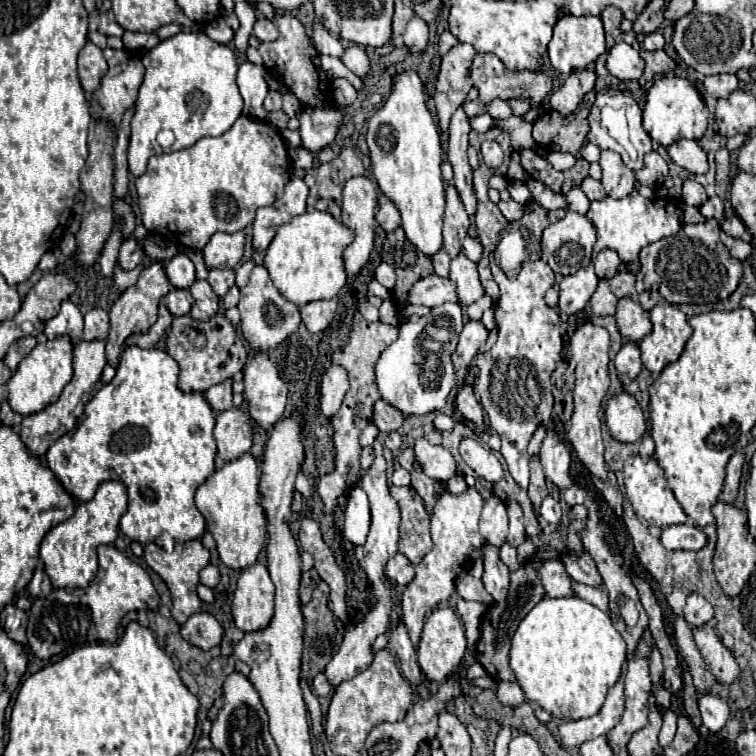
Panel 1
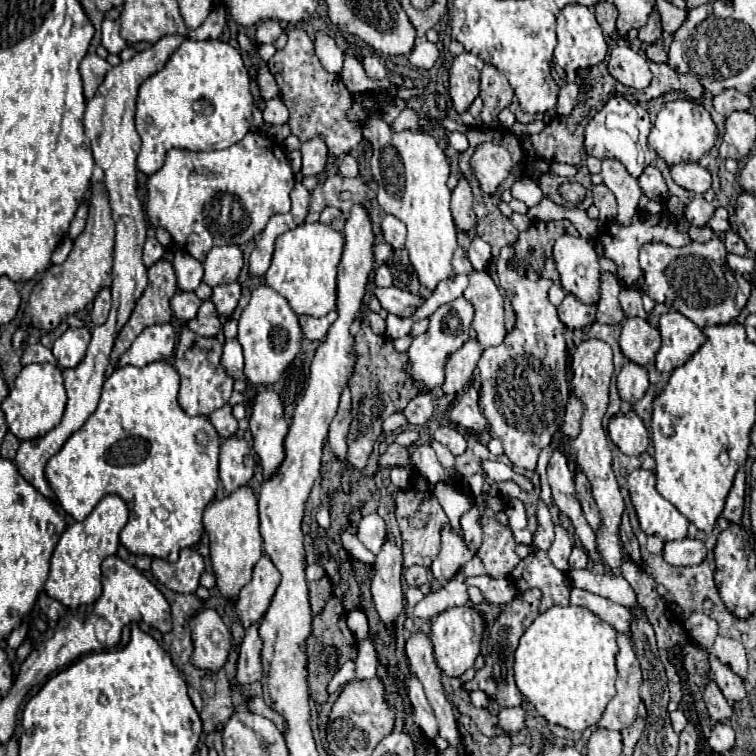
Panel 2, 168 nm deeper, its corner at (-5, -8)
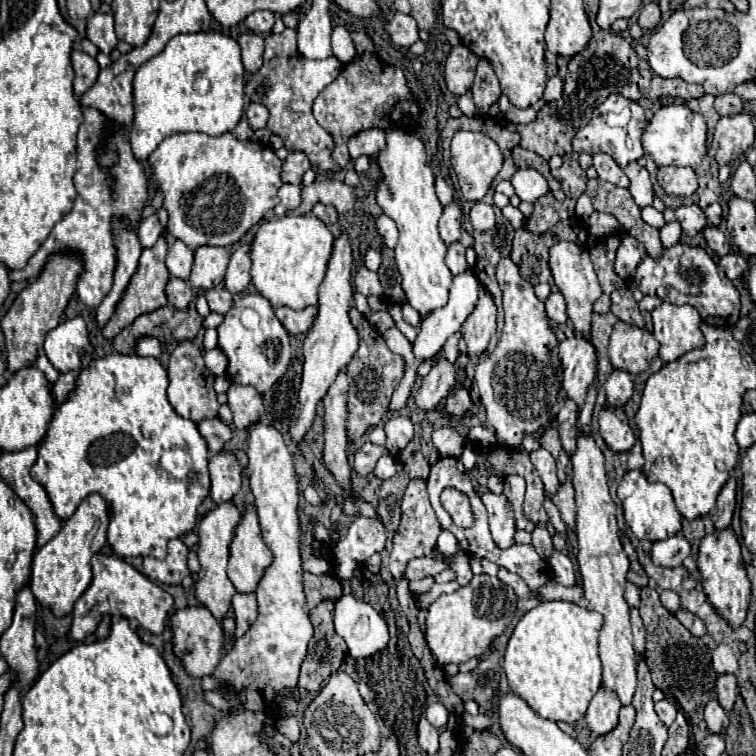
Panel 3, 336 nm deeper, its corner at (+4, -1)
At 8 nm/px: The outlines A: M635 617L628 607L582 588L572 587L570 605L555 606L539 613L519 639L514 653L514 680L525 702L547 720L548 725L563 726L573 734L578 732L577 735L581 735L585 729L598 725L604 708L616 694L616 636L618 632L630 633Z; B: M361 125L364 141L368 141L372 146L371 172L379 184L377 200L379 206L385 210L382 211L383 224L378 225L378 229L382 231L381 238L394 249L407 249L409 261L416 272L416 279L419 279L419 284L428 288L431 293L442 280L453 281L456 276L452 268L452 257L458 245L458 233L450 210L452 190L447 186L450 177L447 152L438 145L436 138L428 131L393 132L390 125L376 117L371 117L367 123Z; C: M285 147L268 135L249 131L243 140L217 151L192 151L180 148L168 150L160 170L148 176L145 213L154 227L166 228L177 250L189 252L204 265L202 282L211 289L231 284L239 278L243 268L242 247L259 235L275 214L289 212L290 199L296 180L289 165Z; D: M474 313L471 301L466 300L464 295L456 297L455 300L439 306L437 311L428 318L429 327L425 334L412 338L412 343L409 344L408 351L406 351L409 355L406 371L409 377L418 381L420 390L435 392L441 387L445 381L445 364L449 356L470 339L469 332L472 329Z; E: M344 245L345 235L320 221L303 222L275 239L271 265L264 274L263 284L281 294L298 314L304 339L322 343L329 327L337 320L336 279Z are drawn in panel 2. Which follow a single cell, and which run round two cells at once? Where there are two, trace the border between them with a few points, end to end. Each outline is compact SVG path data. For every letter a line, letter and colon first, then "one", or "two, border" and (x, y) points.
A: two, border (570, 605), (586, 607), (618, 631)
B: two, border (383, 214), (394, 215), (405, 226), (404, 247)
C: two, border (241, 247), (233, 244), (215, 245), (206, 254), (202, 262)
D: one
E: two, border (335, 310), (332, 309), (320, 317), (305, 314), (298, 315)

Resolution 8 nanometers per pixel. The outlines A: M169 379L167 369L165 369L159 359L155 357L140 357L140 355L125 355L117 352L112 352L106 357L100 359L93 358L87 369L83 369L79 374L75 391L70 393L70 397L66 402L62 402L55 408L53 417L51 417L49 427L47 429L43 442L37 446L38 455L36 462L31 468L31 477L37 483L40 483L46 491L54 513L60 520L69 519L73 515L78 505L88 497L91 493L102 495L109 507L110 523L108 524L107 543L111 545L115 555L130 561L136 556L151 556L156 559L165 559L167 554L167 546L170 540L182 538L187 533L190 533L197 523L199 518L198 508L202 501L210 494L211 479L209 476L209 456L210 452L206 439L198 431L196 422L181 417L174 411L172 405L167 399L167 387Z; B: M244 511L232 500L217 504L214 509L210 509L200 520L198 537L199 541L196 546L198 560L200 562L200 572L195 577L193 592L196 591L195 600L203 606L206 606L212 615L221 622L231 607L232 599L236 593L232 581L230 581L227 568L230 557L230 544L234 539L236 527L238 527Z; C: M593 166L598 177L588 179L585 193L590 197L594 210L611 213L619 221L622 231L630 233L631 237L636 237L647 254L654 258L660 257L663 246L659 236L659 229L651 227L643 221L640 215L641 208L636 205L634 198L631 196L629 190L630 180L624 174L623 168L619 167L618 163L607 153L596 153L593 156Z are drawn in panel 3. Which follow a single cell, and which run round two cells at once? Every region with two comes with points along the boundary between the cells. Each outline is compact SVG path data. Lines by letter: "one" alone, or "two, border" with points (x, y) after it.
A: one
B: one
C: two, border (598, 177), (613, 184), (628, 189)

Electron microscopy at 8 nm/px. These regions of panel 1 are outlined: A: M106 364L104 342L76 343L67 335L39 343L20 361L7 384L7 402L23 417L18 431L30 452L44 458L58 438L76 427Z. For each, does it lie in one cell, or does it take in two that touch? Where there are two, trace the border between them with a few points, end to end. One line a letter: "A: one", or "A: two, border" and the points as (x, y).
A: two, border (77, 343), (73, 349), (72, 377), (65, 384), (57, 398), (43, 408), (22, 416)

